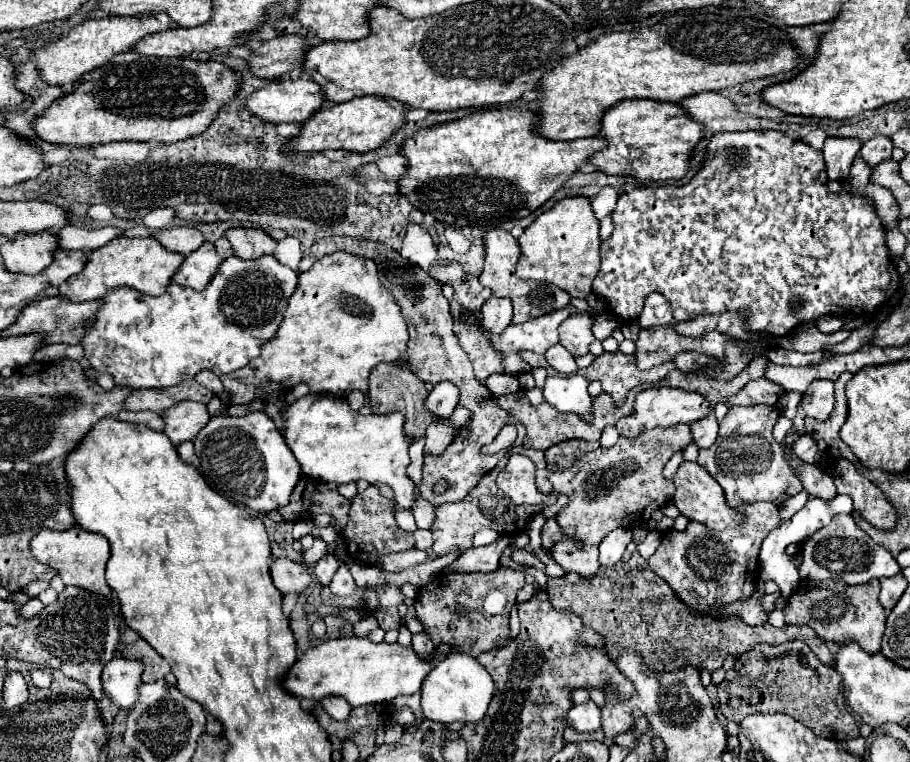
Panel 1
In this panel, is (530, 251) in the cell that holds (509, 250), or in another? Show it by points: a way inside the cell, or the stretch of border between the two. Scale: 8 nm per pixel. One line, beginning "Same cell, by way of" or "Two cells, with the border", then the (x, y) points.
Two cells, with the border (518, 240), (521, 255), (516, 265), (516, 275), (523, 280), (536, 280), (554, 284), (557, 288), (567, 292), (571, 297)

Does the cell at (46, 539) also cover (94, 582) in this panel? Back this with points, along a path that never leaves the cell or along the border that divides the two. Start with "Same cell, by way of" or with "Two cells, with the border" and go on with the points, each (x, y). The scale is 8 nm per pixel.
Same cell, by way of (67, 546), (82, 576)

